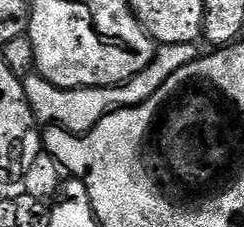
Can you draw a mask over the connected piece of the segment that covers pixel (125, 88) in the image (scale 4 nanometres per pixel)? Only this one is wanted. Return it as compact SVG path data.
M197 43L164 44L154 54L151 65L147 65L147 69L143 69L143 73L131 77L126 83L120 83L117 87L84 87L83 89L64 91L62 87L51 85L51 81L34 73L23 80L25 96L29 102L29 108L33 110L33 114L42 124L56 125L69 131L72 135L85 135L105 115L110 115L120 107L134 107L147 101L147 97L151 97L151 93L155 93L155 89L165 86L171 73L183 69L183 65L198 58L199 50L197 51L197 49L199 49Z

